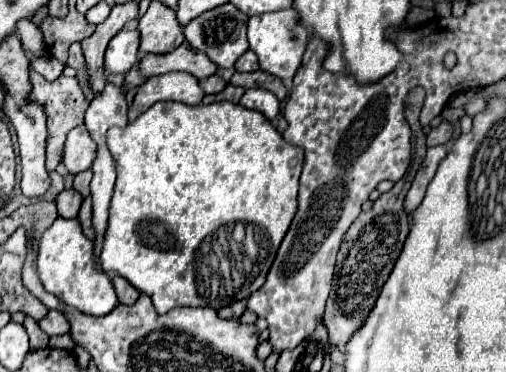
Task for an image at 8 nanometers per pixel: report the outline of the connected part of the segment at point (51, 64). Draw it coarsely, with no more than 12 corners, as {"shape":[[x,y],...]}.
{"shape":[[53,54],[31,58],[31,68],[45,80],[61,76],[65,64]]}

